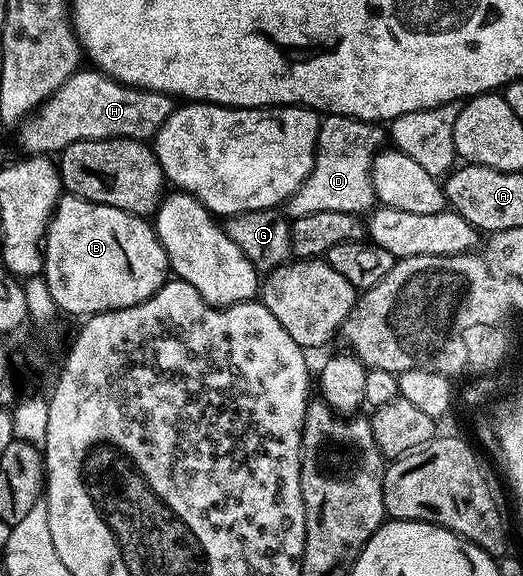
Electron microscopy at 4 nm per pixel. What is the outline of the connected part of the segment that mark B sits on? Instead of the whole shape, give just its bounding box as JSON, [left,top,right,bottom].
[42,193,168,316]

